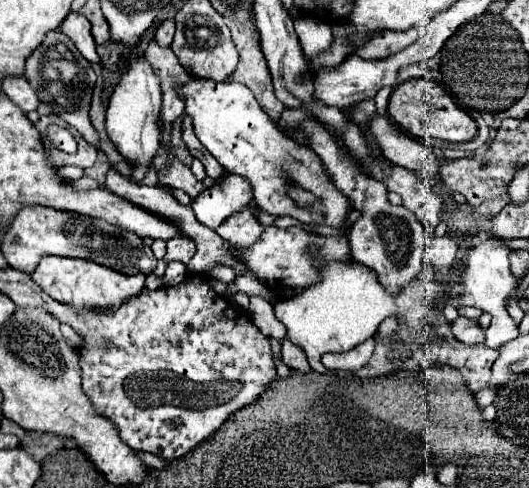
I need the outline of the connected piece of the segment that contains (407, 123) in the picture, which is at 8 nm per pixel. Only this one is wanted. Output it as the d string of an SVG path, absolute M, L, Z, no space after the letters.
M407 80L391 94L391 118L413 136L439 138L445 142L469 142L477 134L477 122L461 110L455 100L431 80Z

